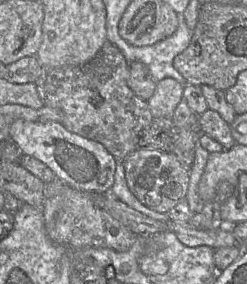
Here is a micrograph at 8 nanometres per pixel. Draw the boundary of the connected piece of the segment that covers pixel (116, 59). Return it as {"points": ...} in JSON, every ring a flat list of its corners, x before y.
{"points":[[107,40,97,54,82,65,41,67,41,73,35,84,44,105,63,112,61,124,68,131,102,144,118,161,123,161,138,149,138,133,150,127,153,119,147,102,138,98,128,87,128,77,129,63,120,49]]}

